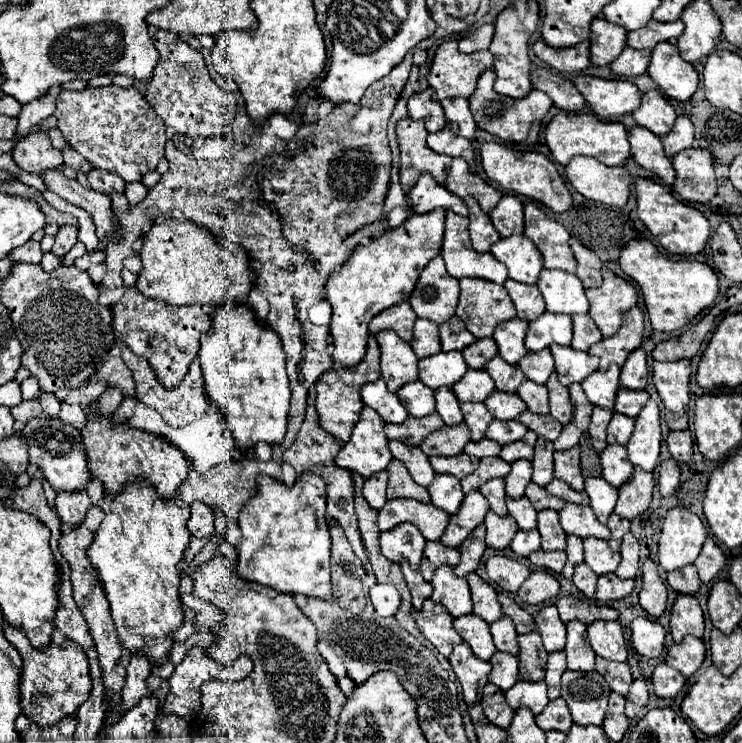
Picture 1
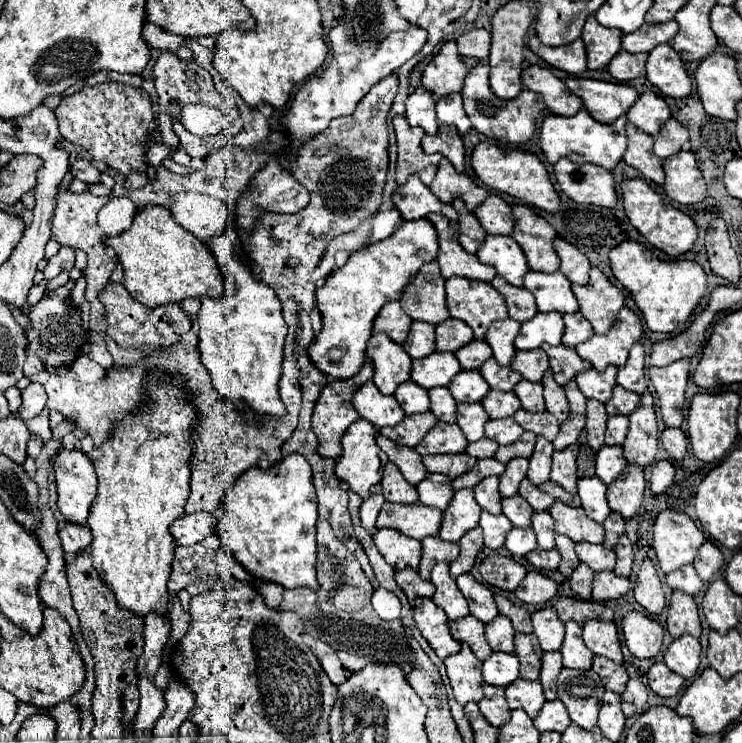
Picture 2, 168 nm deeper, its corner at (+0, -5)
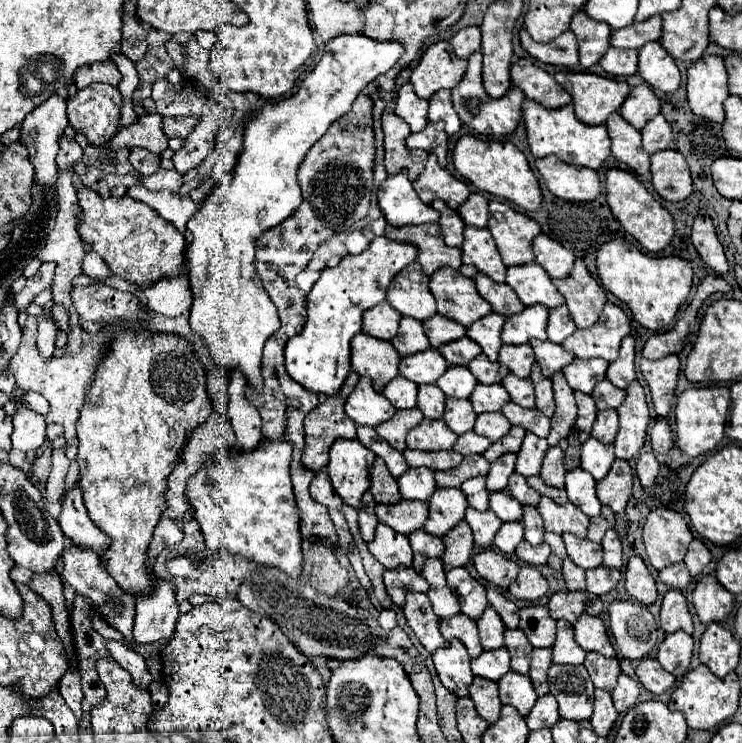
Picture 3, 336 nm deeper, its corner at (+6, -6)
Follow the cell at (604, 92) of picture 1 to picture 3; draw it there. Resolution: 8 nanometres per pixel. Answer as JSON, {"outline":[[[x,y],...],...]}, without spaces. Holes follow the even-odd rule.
{"outline":[[[556,72],[558,84],[572,96],[576,118],[584,124],[604,124],[626,100],[630,86],[590,72]]]}

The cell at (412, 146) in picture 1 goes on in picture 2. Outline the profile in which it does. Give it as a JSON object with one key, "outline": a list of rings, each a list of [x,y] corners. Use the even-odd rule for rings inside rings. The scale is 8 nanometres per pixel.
{"outline":[[[400,115],[400,117],[394,117],[392,123],[394,123],[396,139],[398,139],[398,163],[396,163],[396,181],[398,181],[398,185],[402,185],[410,175],[420,175],[420,179],[422,179],[426,185],[430,185],[430,183],[434,181],[434,177],[436,177],[436,169],[438,169],[440,159],[442,159],[440,153],[426,155],[426,153],[422,151],[420,141],[422,141],[422,137],[424,137],[424,131],[422,131],[422,129],[416,129],[416,127],[410,127],[408,121],[406,121],[406,117],[402,117],[402,115]]]}

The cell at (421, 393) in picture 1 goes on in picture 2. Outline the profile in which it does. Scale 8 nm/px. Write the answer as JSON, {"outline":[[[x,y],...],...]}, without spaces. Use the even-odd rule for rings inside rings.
{"outline":[[[406,381],[404,385],[400,385],[396,389],[394,397],[396,397],[396,401],[400,403],[400,407],[404,409],[406,415],[416,415],[416,413],[430,411],[428,391],[420,389],[420,385],[416,385],[414,381]]]}

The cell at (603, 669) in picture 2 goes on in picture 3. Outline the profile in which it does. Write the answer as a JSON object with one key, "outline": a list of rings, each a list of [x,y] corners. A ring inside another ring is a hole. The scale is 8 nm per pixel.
{"outline":[[[588,652],[584,666],[586,666],[586,670],[588,670],[596,688],[610,692],[616,686],[616,678],[620,676],[618,658],[606,658],[598,652]]]}

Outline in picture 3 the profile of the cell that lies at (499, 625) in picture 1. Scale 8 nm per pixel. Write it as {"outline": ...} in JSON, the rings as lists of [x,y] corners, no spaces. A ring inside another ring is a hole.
{"outline":[[[486,606],[484,614],[476,620],[476,624],[480,630],[480,642],[482,642],[484,650],[496,650],[496,648],[504,646],[506,626],[492,606]]]}

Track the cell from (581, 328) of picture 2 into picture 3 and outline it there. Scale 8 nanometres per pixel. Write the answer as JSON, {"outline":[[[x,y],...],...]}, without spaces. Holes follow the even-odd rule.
{"outline":[[[556,306],[556,308],[550,308],[550,316],[548,316],[548,326],[546,326],[546,332],[548,332],[548,340],[550,342],[556,342],[556,344],[562,344],[568,336],[572,336],[576,330],[576,324],[574,320],[570,318],[566,306]]]}

